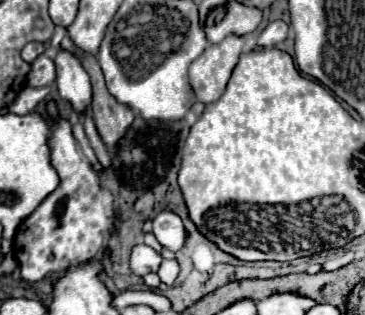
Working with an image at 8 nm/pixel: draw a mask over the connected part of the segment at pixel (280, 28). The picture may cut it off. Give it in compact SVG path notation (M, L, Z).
M272 21L268 27L260 33L258 45L262 47L274 47L276 43L284 41L288 37L288 23L286 21Z

